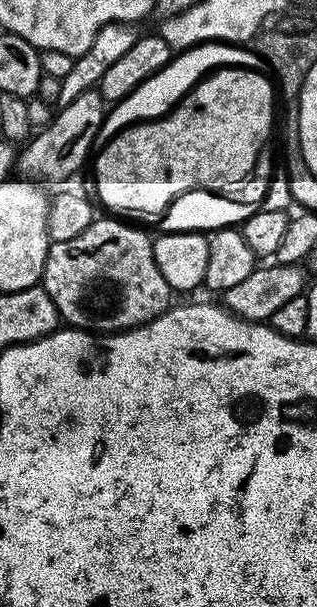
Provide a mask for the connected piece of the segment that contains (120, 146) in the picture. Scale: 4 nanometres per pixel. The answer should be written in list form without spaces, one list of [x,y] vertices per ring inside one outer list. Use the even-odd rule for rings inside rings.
[[[220,67],[214,72],[212,72],[210,75],[206,76],[203,78],[202,81],[197,82],[192,89],[189,90],[189,92],[183,96],[183,100],[179,102],[178,105],[175,106],[174,109],[171,110],[169,113],[164,113],[162,117],[156,117],[150,121],[140,121],[134,125],[129,125],[127,126],[126,129],[120,131],[116,137],[112,137],[110,141],[106,142],[102,146],[103,150],[100,151],[99,153],[99,158],[96,159],[95,161],[95,189],[97,192],[99,192],[99,201],[98,204],[102,206],[101,204],[104,205],[105,208],[104,210],[107,211],[114,211],[116,214],[119,215],[127,215],[123,213],[155,213],[154,215],[159,215],[162,214],[164,211],[167,210],[167,208],[170,207],[171,202],[173,201],[178,201],[180,197],[183,196],[185,193],[192,192],[196,189],[206,189],[208,191],[225,191],[227,190],[226,188],[229,185],[235,185],[239,182],[241,182],[253,169],[255,165],[255,160],[258,159],[259,157],[259,152],[262,151],[263,149],[263,144],[266,143],[267,140],[270,139],[271,137],[271,124],[274,123],[275,121],[275,97],[277,99],[277,89],[276,86],[273,84],[272,78],[270,77],[271,81],[267,77],[262,77],[262,72],[256,71],[254,69],[245,69],[242,67]]]

